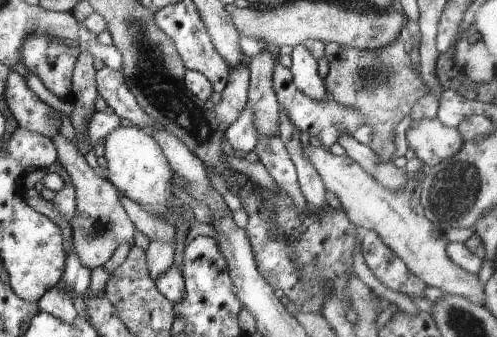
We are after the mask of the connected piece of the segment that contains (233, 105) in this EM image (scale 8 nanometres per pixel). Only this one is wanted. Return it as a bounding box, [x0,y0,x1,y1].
[214,61,250,127]

